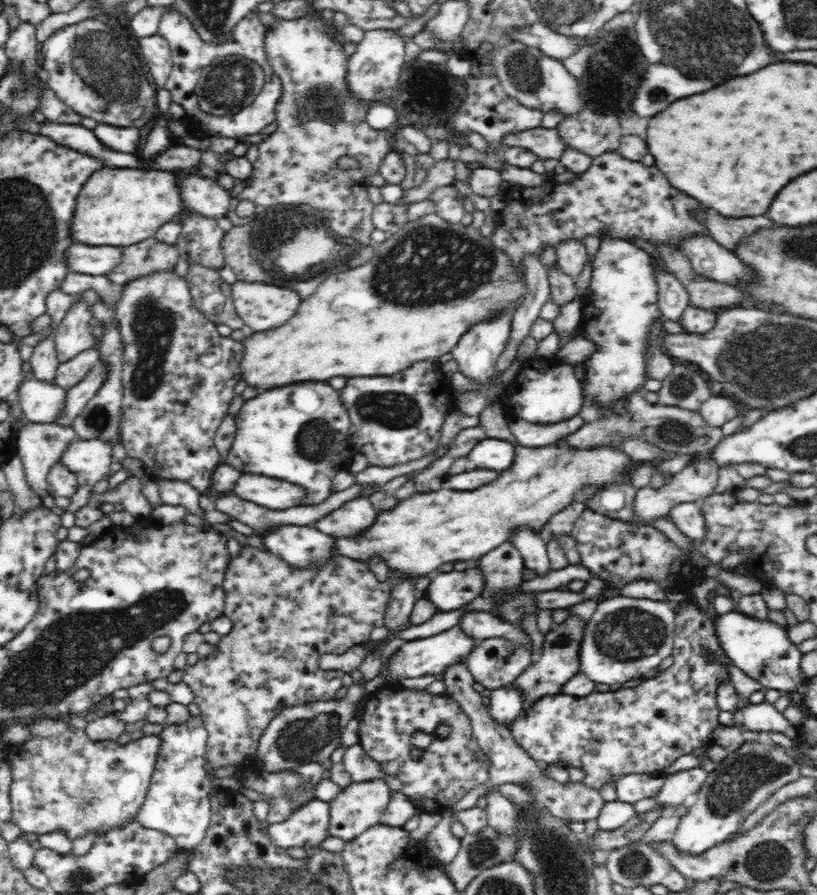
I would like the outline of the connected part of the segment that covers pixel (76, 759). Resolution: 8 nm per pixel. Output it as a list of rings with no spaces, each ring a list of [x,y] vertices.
[[[40,716],[40,720],[28,724],[28,730],[32,738],[18,746],[14,744],[4,747],[3,758],[12,770],[9,794],[13,808],[11,821],[20,827],[22,833],[40,836],[62,832],[73,842],[91,833],[96,833],[98,837],[115,832],[134,820],[148,792],[161,743],[159,736],[144,735],[126,746],[116,744],[114,739],[94,742],[88,738],[85,730],[72,730],[66,720],[54,720],[54,716]]]

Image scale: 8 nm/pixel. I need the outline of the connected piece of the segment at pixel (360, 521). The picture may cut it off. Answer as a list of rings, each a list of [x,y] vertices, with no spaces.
[[[368,497],[350,499],[344,506],[317,520],[312,526],[333,536],[355,537],[376,520],[376,510]]]

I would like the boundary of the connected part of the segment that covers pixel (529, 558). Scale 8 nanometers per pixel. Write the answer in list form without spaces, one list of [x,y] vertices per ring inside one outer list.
[[[530,527],[513,528],[508,541],[509,545],[520,551],[526,569],[533,570],[537,576],[546,576],[550,572],[547,545],[538,531],[533,531]]]

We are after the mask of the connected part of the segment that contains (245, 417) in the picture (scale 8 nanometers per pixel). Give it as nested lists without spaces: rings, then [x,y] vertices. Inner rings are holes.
[[[298,382],[298,384],[266,390],[262,394],[259,392],[256,398],[246,400],[242,410],[239,410],[234,417],[237,427],[236,440],[232,442],[232,448],[226,456],[226,462],[230,466],[234,466],[240,472],[280,478],[302,486],[306,490],[306,498],[302,502],[304,506],[322,505],[322,502],[331,496],[331,480],[341,470],[328,470],[328,464],[334,452],[342,452],[344,444],[352,442],[349,438],[352,421],[340,402],[338,392],[332,386],[322,382]],[[292,458],[300,458],[300,460],[292,466]]]

